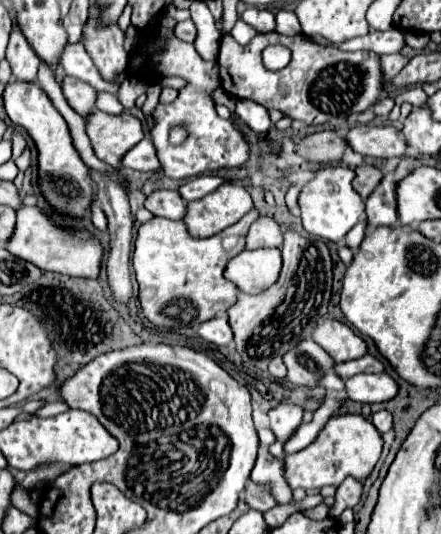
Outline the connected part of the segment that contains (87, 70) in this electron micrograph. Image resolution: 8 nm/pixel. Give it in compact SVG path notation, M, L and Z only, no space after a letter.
M68 44L68 50L64 50L64 58L60 60L60 64L64 66L68 76L80 78L84 82L88 82L90 86L94 86L98 92L110 92L116 94L120 84L116 82L108 82L100 76L98 68L94 66L92 58L86 54L82 44Z

